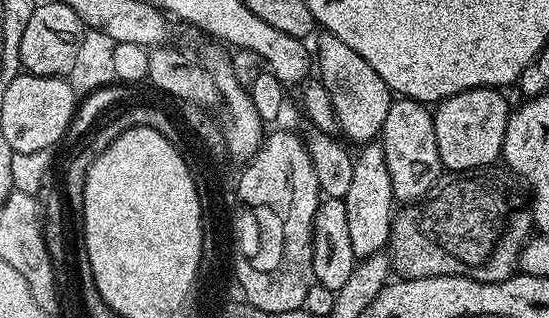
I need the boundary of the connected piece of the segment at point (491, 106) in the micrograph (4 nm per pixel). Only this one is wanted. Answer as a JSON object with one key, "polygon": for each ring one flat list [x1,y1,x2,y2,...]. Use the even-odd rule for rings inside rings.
{"polygon":[[501,89,459,91,459,95,451,95,432,110,435,143,439,143,439,159,448,172,466,173,468,169,481,169,485,165,494,164,501,157,501,148,511,112,511,104,509,105,508,99,503,94]]}

